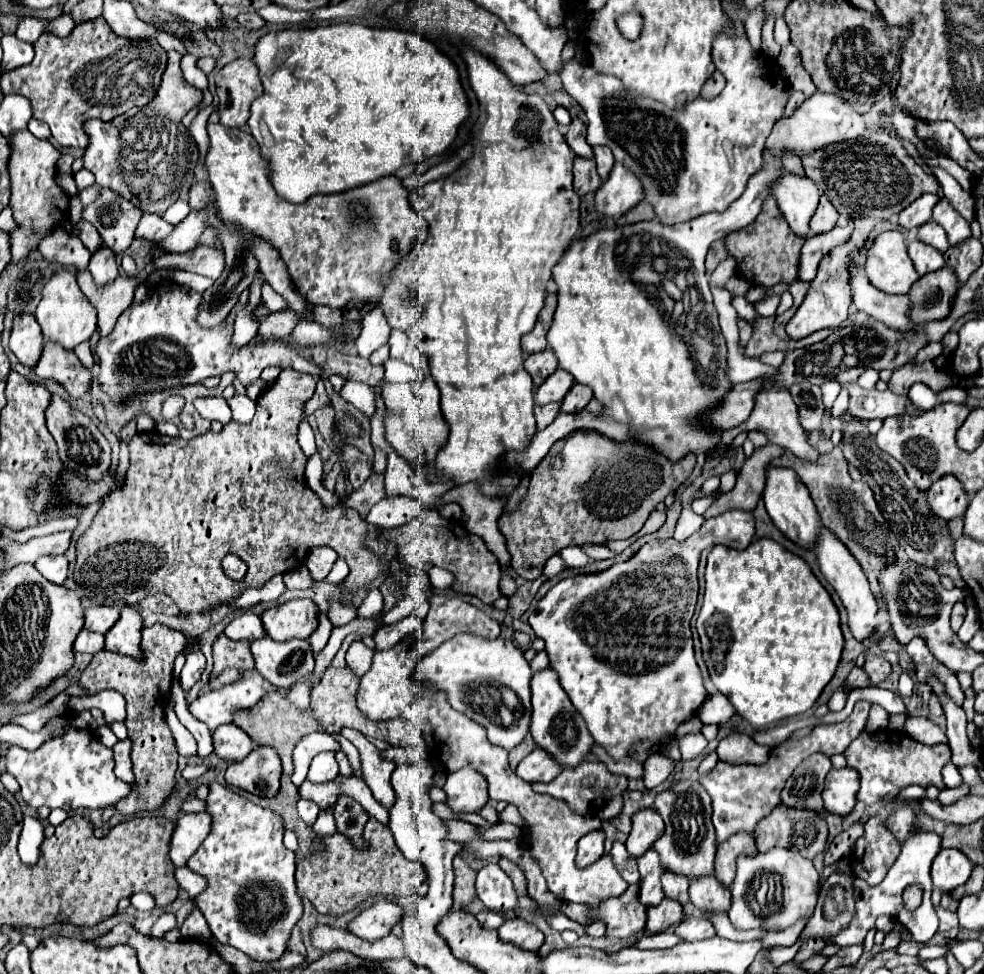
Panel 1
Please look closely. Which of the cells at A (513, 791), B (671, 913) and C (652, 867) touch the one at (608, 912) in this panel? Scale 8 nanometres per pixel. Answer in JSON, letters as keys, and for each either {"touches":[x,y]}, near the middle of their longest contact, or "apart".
{"A":{"touches":[609,897]},"B":{"touches":[646,918]},"C":{"touches":[638,896]}}

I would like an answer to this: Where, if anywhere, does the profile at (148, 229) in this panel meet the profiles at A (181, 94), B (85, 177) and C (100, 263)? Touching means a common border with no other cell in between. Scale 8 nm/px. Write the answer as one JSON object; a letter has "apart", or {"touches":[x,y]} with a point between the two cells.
{"A":{"touches":[152,213]},"B":"apart","C":"apart"}

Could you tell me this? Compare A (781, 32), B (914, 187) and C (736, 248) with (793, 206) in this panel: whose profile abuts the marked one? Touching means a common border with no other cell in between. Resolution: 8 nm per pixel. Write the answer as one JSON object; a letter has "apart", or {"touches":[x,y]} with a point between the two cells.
{"A":"apart","B":{"touches":[814,184]},"C":{"touches":[785,219]}}

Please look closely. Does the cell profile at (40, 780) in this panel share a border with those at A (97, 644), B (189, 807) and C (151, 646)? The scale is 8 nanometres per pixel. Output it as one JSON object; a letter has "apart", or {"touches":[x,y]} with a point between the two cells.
{"A":"apart","B":"apart","C":{"touches":[125,795]}}

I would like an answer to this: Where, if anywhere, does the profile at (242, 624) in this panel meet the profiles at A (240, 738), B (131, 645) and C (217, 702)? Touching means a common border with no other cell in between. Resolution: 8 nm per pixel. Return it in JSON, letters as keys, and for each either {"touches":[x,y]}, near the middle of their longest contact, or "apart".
{"A":"apart","B":"apart","C":"apart"}

